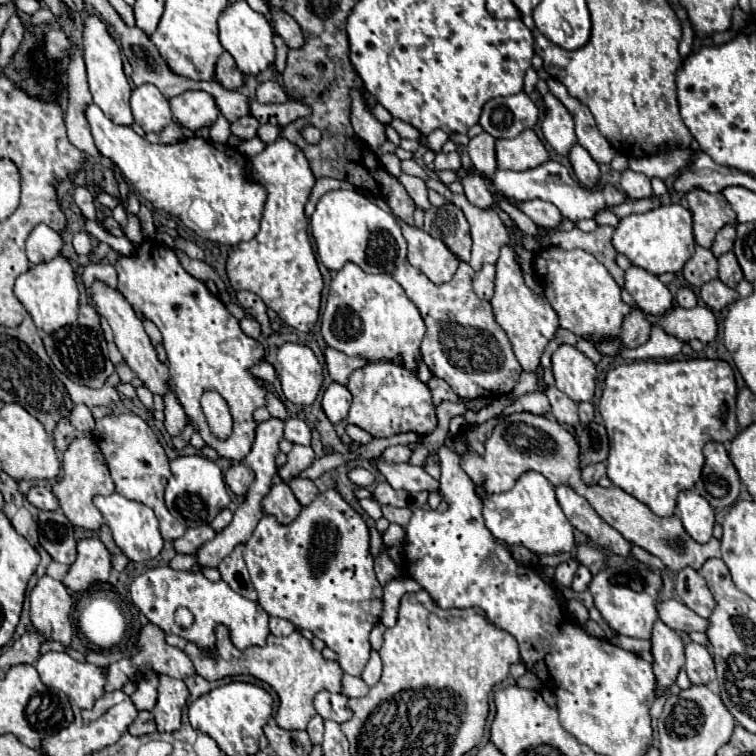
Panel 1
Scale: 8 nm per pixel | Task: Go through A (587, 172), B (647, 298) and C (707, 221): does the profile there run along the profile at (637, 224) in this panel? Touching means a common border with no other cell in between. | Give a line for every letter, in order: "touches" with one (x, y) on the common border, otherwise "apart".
A: apart
B: touches (645, 270)
C: touches (692, 226)

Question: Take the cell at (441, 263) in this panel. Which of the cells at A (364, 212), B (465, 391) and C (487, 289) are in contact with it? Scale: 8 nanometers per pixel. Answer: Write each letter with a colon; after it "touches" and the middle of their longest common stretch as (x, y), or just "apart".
A: touches (404, 239)
B: touches (429, 278)
C: apart

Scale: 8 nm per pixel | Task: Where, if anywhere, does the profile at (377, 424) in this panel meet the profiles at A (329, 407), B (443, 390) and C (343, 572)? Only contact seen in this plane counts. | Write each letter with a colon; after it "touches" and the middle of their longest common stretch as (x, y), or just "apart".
A: touches (351, 400)
B: touches (431, 396)
C: apart

